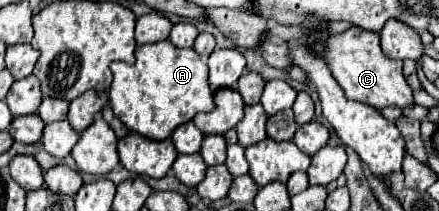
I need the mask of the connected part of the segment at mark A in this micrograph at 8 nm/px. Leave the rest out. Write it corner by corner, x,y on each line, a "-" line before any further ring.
161,41
139,45
135,57
137,61
133,65
121,61
111,65
113,83
109,89
113,113
129,131
163,141
175,127
191,121
197,113
213,111
213,93
207,83
209,67
193,49
177,49
175,45
169,45
169,41

